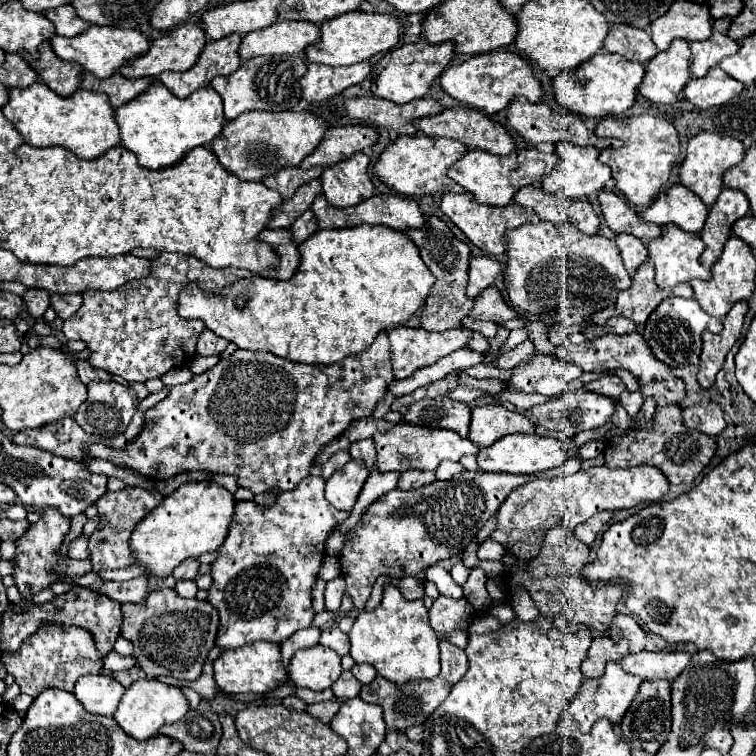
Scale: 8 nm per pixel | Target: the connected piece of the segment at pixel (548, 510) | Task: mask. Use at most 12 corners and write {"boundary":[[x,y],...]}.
{"boundary":[[650,465],[534,479],[498,509],[492,533],[520,559],[546,531],[668,493]]}

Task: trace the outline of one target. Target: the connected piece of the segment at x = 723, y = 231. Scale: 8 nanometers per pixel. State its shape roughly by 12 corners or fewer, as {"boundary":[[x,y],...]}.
{"boundary":[[724,187],[700,233],[700,263],[722,255],[732,223],[750,213],[744,193]]}

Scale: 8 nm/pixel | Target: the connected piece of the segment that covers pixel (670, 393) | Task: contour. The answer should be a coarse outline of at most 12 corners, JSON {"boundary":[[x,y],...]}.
{"boundary":[[638,331],[604,333],[556,355],[582,371],[626,369],[644,397],[680,403],[684,381]]}

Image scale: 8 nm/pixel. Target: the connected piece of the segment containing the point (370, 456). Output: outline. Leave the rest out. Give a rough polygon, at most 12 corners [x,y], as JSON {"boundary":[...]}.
{"boundary":[[374,439],[350,445],[350,455],[372,471],[376,463]]}

